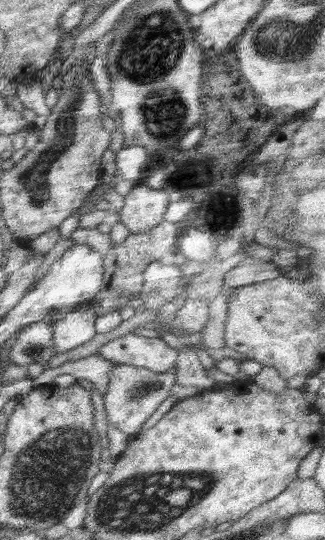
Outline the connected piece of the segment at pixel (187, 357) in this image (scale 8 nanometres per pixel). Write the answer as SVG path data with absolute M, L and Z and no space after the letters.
M188 345L176 351L172 383L178 386L195 386L210 390L212 382L206 377L206 369L200 364L196 349L196 346Z

